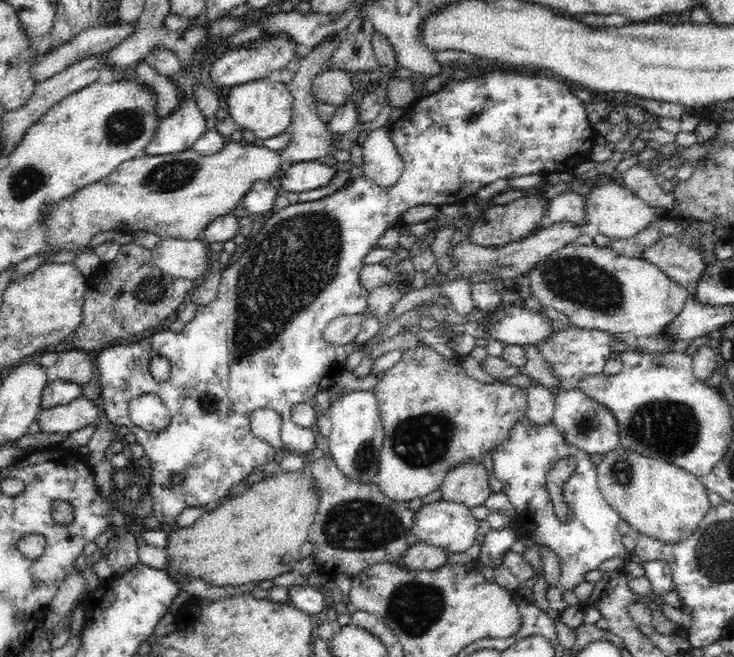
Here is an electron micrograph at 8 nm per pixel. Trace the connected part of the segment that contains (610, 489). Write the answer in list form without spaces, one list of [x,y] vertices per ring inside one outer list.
[[[618,446],[606,452],[600,464],[596,466],[597,483],[604,500],[618,512],[620,518],[631,526],[632,534],[647,534],[664,542],[680,542],[688,537],[700,525],[701,517],[710,508],[707,488],[702,484],[702,478],[686,472],[683,468],[658,460],[655,457],[644,456],[634,449]]]

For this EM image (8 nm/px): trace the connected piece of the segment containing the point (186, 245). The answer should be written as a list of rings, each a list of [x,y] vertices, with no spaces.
[[[160,239],[151,249],[154,264],[177,279],[203,279],[210,267],[207,245],[200,239]]]

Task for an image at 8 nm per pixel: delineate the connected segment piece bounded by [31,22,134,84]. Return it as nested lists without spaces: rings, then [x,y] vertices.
[[[124,22],[119,25],[97,24],[82,30],[72,40],[68,40],[67,44],[40,57],[35,66],[31,68],[33,82],[42,84],[50,80],[52,76],[56,76],[58,72],[66,70],[68,66],[80,62],[82,58],[108,52],[120,44],[120,40],[124,40],[133,32],[133,24]]]

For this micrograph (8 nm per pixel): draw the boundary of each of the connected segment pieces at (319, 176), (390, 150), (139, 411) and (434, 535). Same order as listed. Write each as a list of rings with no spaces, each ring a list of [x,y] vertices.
[[[321,161],[294,163],[284,176],[279,177],[279,182],[281,188],[288,192],[310,192],[328,185],[337,172],[338,169]]]
[[[380,126],[366,132],[360,142],[361,168],[380,188],[392,188],[403,173],[404,161],[391,139],[390,129]]]
[[[154,394],[132,399],[129,417],[136,426],[152,432],[164,429],[169,424],[169,412],[165,408],[164,401]]]
[[[441,499],[423,504],[415,512],[413,532],[419,538],[419,543],[444,548],[448,553],[457,554],[467,551],[476,542],[479,536],[478,521],[467,506]]]

